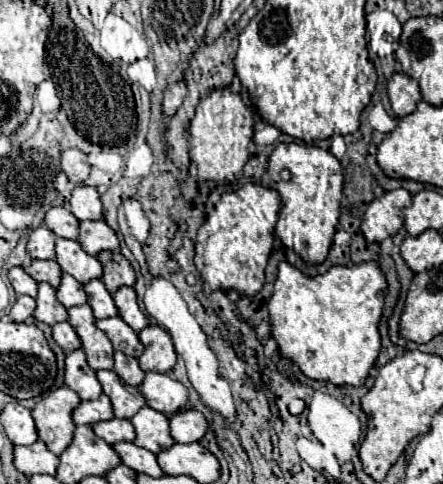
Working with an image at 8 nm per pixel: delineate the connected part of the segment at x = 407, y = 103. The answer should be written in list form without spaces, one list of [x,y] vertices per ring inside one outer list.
[[[395,73],[389,79],[387,93],[389,93],[393,113],[397,117],[405,117],[405,115],[413,113],[417,109],[417,103],[423,99],[421,91],[419,91],[419,83],[405,73]]]

